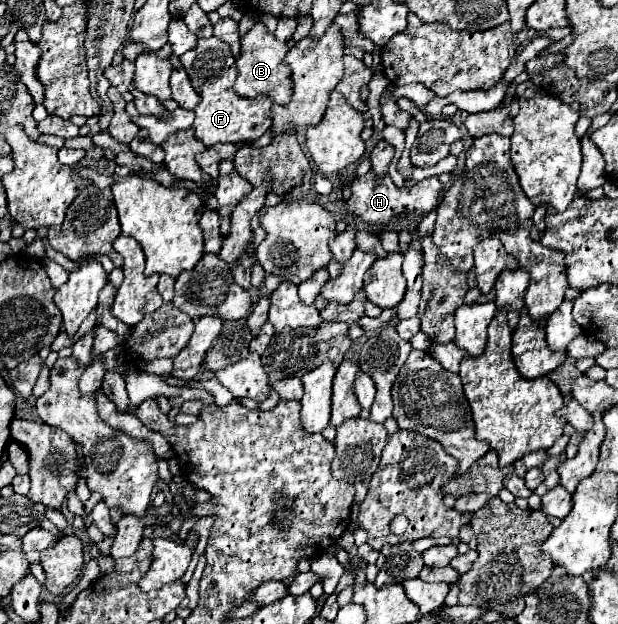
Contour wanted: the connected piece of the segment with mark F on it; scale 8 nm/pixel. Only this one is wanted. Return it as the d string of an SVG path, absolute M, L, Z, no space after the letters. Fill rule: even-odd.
M200 37L196 47L190 49L180 57L180 63L184 65L192 87L200 95L200 103L194 109L194 131L196 139L200 139L206 147L212 147L216 143L252 143L258 137L262 137L270 125L272 125L272 101L268 95L258 95L254 99L240 97L234 93L232 85L238 75L236 59L230 51L230 47L220 41L218 37Z

